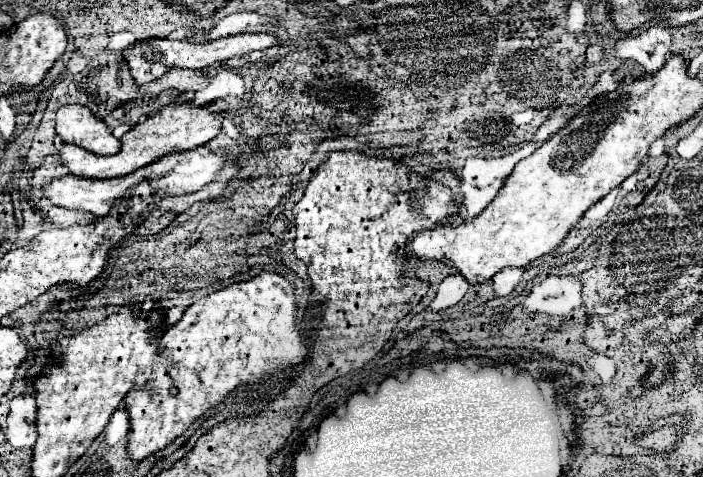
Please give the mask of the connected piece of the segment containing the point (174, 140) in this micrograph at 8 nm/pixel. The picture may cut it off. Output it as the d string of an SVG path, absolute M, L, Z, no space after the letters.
M176 101L148 117L144 123L134 125L124 137L122 137L122 149L116 155L94 155L84 151L82 147L62 143L56 149L56 157L62 161L66 169L70 169L72 175L76 177L86 177L86 179L110 179L110 177L122 177L126 173L132 173L140 169L142 165L148 165L150 161L156 161L162 157L162 153L174 151L174 149L192 149L198 145L208 143L214 139L224 121L224 111L216 107L216 103L206 103L206 105L194 105L192 101Z

